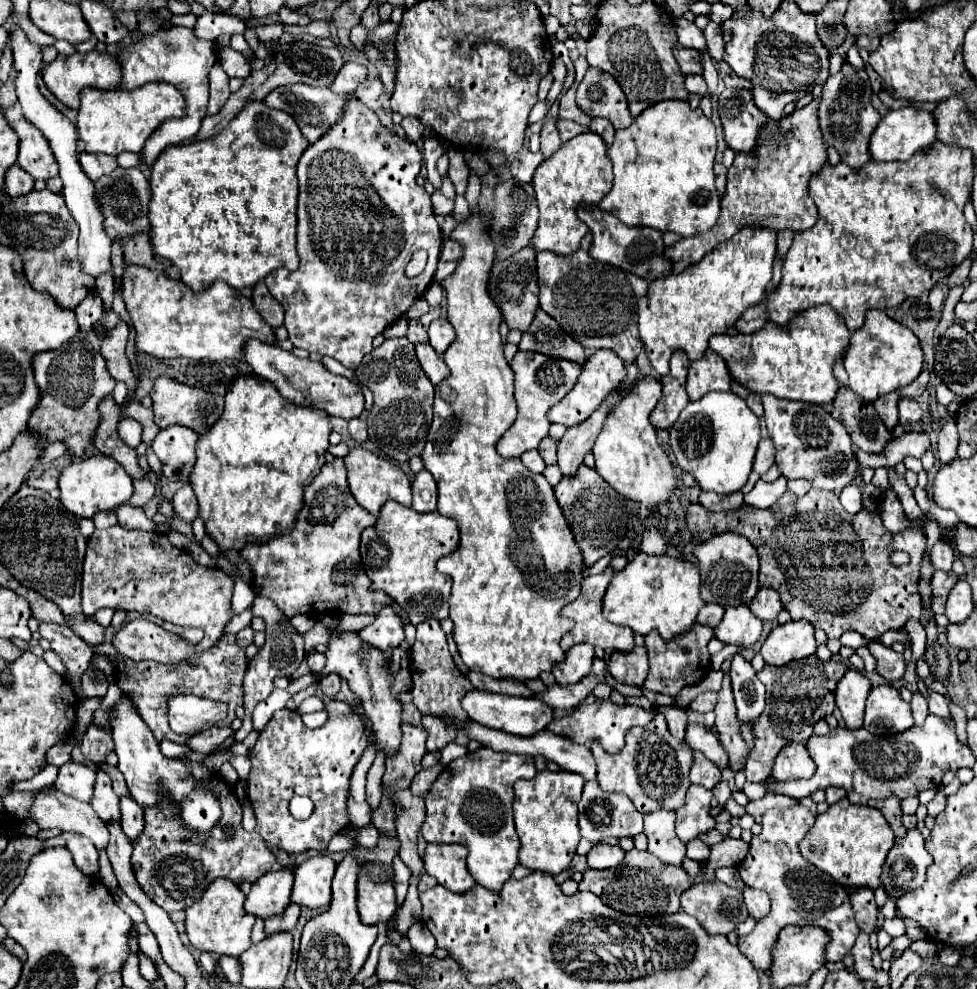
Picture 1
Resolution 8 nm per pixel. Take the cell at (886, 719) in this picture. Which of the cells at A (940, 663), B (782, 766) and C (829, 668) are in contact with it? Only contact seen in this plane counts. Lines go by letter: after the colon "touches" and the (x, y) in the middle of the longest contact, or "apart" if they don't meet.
A: apart
B: apart
C: apart

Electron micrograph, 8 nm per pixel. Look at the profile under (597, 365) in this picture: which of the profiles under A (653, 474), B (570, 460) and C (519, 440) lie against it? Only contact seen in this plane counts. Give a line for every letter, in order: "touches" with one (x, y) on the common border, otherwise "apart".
A: touches (625, 378)
B: touches (594, 409)
C: touches (563, 397)

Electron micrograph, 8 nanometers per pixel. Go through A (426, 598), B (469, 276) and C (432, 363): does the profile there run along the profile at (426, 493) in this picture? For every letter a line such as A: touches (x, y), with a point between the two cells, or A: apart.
A: touches (422, 512)
B: touches (436, 486)
C: apart

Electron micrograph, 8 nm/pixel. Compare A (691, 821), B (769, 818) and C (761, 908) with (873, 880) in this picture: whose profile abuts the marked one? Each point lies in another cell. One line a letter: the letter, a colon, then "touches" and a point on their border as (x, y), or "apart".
A: apart
B: touches (816, 865)
C: apart

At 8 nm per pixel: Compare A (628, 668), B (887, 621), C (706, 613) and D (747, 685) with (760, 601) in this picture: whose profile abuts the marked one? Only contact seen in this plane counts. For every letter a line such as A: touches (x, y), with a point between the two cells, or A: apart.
A: apart
B: touches (775, 591)
C: apart
D: apart

